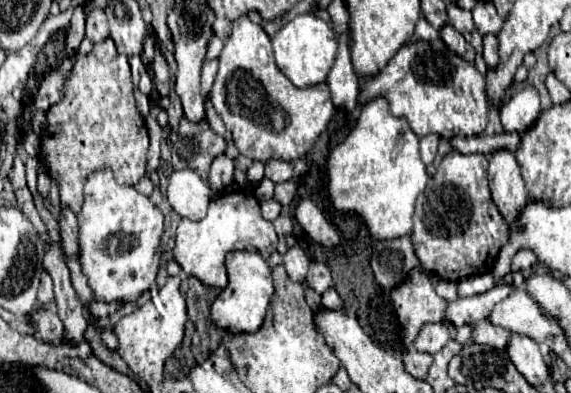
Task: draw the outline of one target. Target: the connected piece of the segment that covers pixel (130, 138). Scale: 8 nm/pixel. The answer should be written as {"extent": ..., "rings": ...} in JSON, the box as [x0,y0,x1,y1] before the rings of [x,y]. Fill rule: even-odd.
{"extent":[37,38,149,214],"rings":[[[111,38],[95,44],[89,54],[75,56],[71,74],[63,84],[61,102],[53,104],[45,114],[47,124],[41,132],[37,158],[59,184],[63,208],[71,208],[75,214],[81,210],[85,180],[97,170],[109,168],[115,174],[115,180],[127,186],[135,186],[145,176],[149,136],[133,96],[127,56],[121,56],[115,50]]]}

